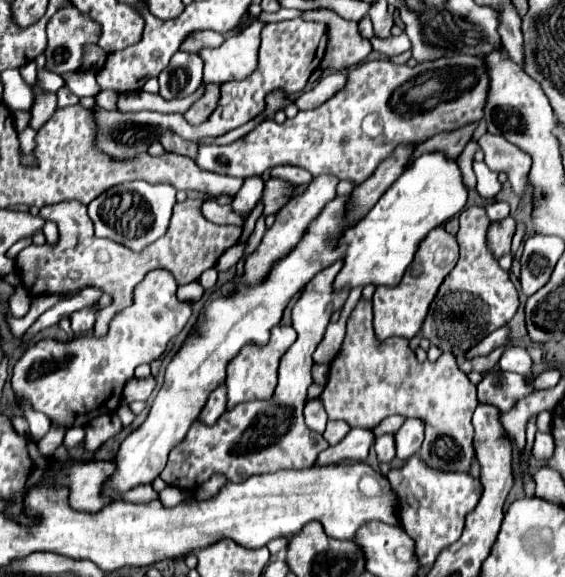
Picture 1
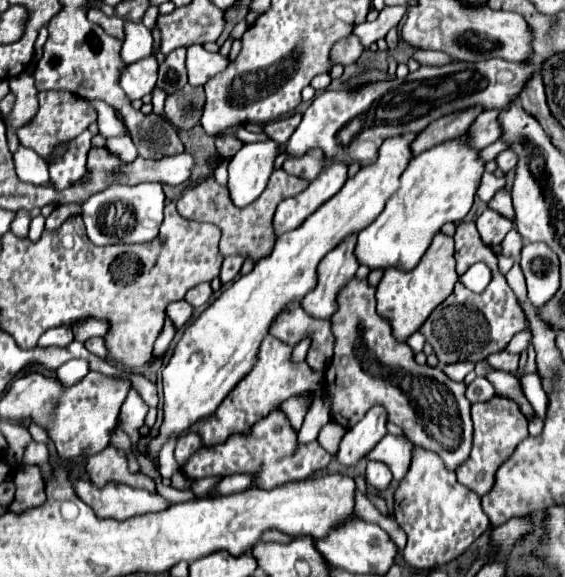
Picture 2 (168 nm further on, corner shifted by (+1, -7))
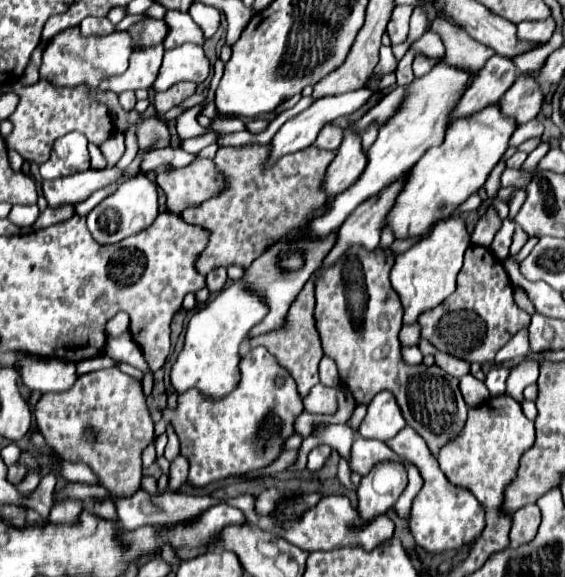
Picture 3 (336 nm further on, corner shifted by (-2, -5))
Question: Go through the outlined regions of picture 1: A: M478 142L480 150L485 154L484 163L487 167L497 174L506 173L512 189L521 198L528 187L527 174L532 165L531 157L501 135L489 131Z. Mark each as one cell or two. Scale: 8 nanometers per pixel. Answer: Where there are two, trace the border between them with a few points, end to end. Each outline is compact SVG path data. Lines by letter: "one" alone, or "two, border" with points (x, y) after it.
A: one

